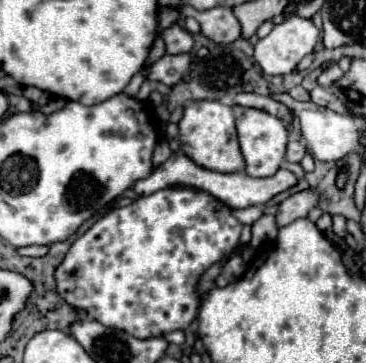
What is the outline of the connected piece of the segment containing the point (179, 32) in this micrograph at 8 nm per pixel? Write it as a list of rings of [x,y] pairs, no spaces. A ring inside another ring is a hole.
[[[172,24],[170,28],[166,28],[162,32],[162,38],[166,42],[166,52],[168,54],[184,54],[184,52],[192,52],[194,40],[192,36],[180,26],[180,24]]]

